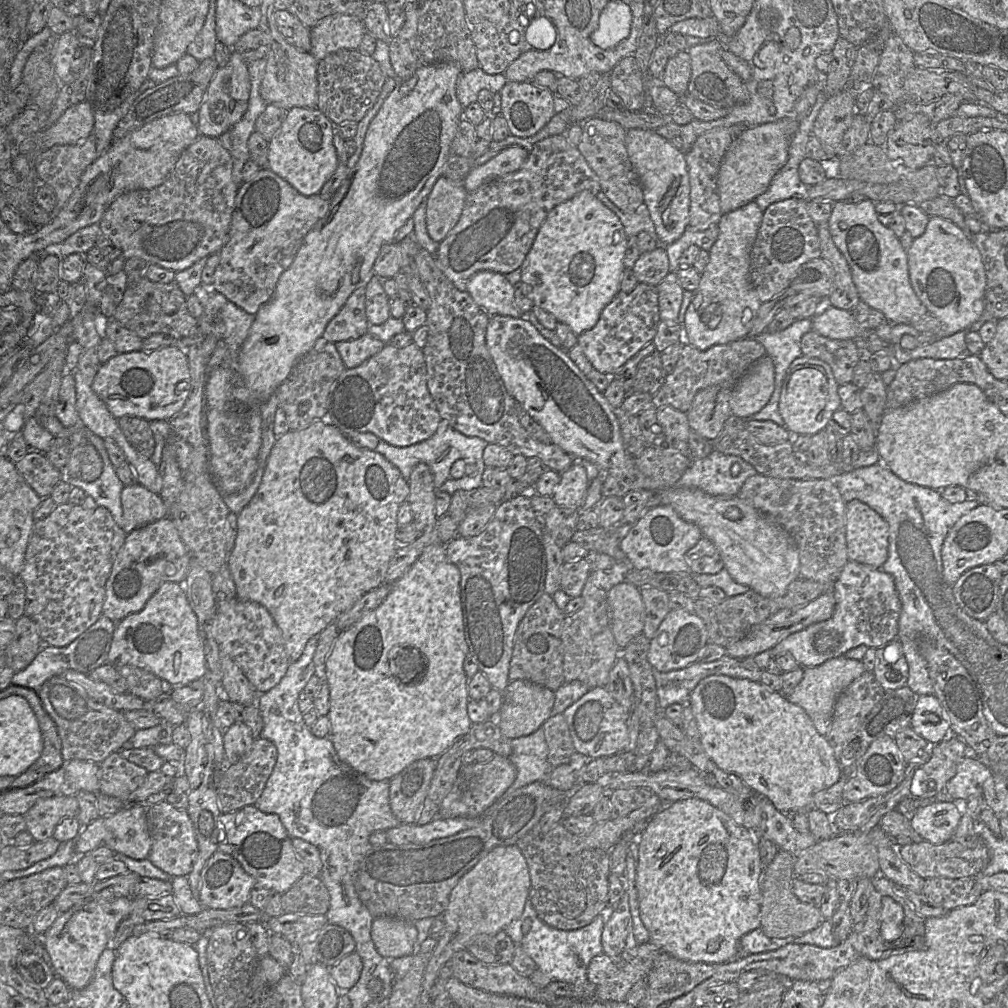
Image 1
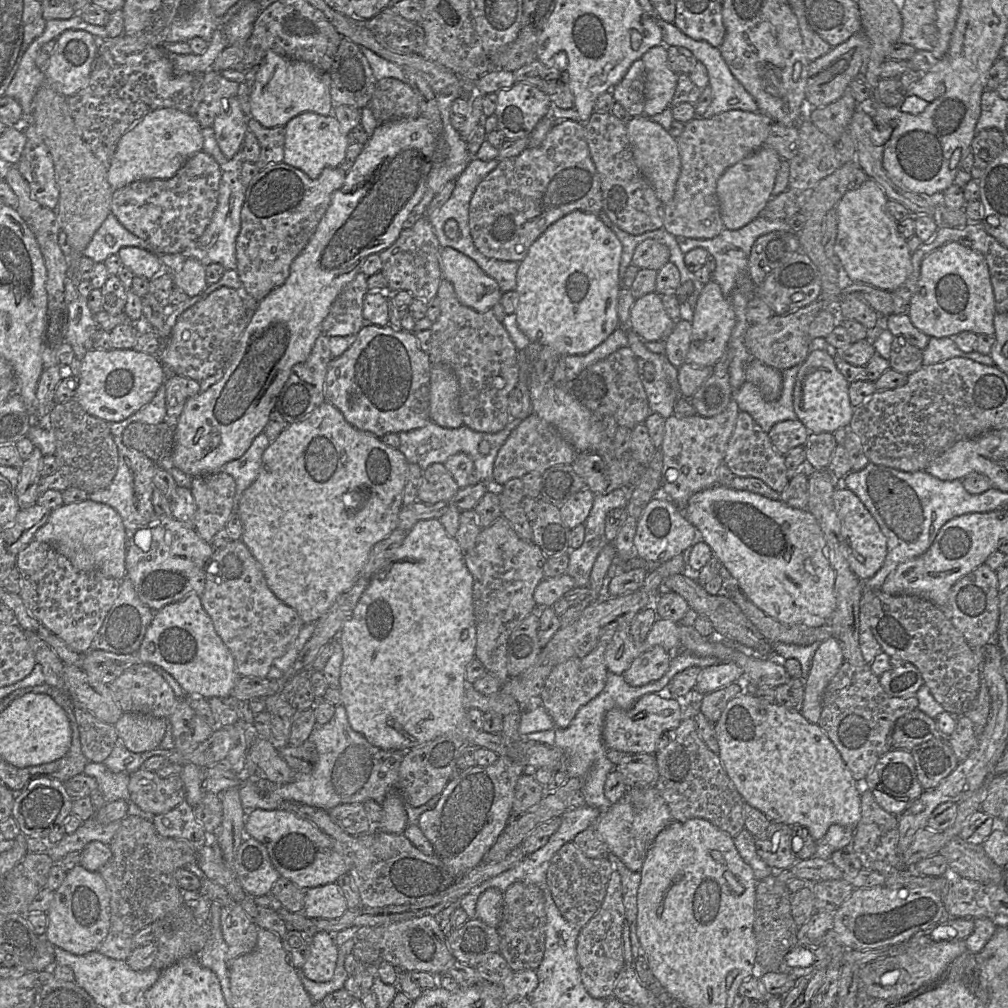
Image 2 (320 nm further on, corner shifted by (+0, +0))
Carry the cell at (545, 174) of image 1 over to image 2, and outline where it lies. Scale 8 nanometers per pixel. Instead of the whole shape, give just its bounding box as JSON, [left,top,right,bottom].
[469,120,602,263]

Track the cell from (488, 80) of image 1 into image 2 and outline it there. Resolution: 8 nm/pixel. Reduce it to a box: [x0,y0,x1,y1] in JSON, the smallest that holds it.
[413,79,476,218]

